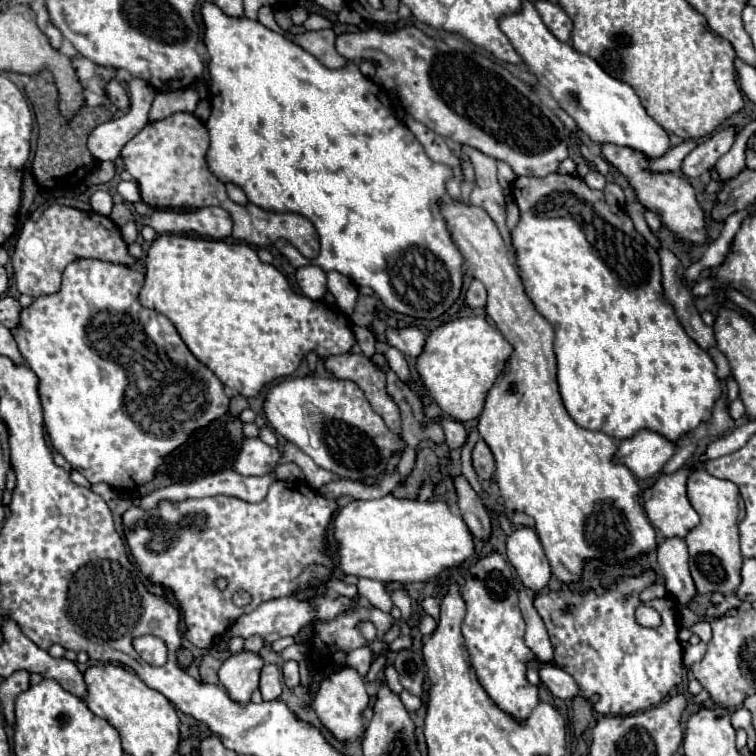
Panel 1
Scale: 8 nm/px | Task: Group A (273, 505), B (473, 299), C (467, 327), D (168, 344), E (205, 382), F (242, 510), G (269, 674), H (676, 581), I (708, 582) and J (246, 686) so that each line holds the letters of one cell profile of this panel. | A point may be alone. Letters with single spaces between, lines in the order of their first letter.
A F
B
C
D E
G
H
I
J

